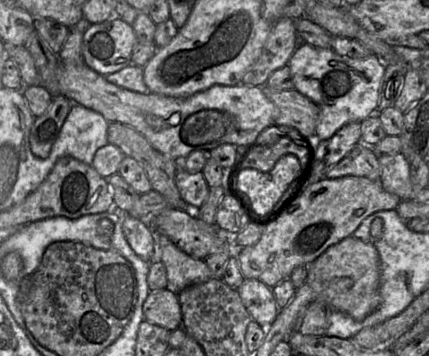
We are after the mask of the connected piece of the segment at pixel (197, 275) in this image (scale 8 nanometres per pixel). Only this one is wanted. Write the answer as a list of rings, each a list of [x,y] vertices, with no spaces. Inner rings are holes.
[[[153,228],[152,231],[157,235],[157,251],[154,261],[161,260],[167,271],[168,287],[166,289],[178,294],[191,285],[204,283],[213,278],[212,273],[204,260],[187,255],[170,239],[160,235],[154,231]]]

